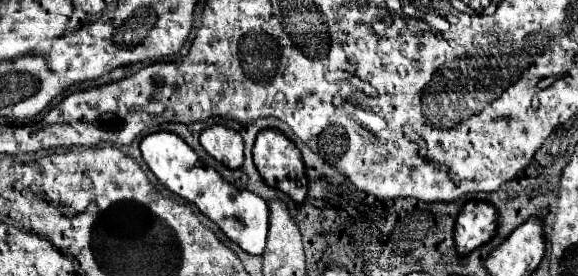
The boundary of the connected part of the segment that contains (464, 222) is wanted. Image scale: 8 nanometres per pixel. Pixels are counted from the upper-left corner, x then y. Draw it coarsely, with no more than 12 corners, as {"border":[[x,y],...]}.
{"border":[[469,200],[457,216],[453,240],[467,256],[489,242],[497,214],[489,202]]}

